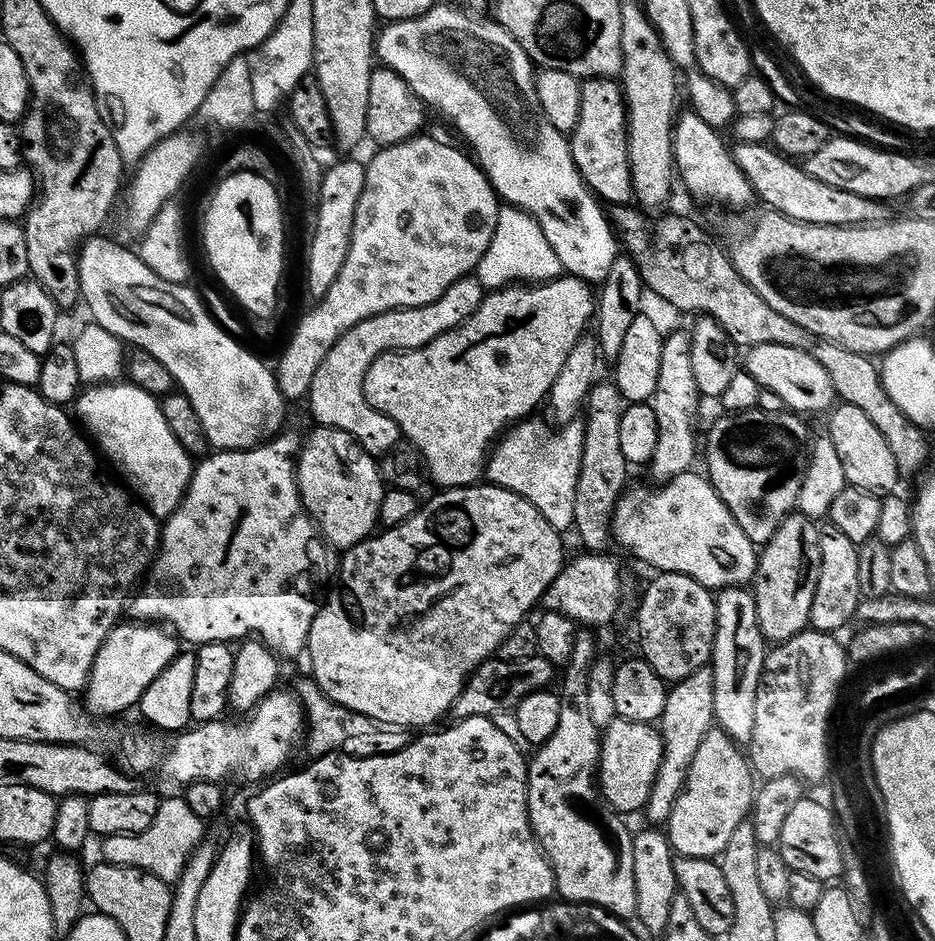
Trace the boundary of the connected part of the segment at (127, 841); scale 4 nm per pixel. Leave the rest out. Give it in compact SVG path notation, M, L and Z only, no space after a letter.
M179 795L172 796L169 800L164 798L160 800L154 822L150 822L146 830L103 837L99 841L100 852L104 855L101 857L105 864L137 868L162 878L172 886L182 874L188 855L205 839L204 828L205 821L197 818L194 810L190 810L190 806L186 806Z

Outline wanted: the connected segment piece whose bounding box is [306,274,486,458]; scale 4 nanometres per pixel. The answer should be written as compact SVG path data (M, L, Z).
M469 274L455 280L437 300L426 306L383 312L346 330L346 334L342 334L338 342L334 342L326 358L322 358L322 366L318 366L314 382L310 382L306 405L308 404L309 410L312 411L315 423L350 434L374 458L385 456L392 451L401 443L400 428L393 420L388 420L381 412L374 410L370 402L366 402L364 379L368 363L384 352L420 348L438 338L438 334L458 327L463 320L474 314L474 310L478 310L485 295L484 285L475 275Z

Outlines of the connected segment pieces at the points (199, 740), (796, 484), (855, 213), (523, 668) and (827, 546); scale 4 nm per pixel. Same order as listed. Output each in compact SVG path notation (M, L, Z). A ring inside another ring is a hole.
M273 690L266 698L256 703L256 707L243 718L221 718L211 720L205 724L196 724L187 730L181 731L176 740L168 748L164 756L164 772L172 780L177 780L180 786L187 786L199 780L215 780L224 782L227 776L240 775L244 780L267 781L275 777L285 767L284 763L292 756L296 747L301 747L302 737L306 732L306 709L300 702L295 691L280 692Z
M753 410L750 412L730 412L727 414L720 414L720 417L712 424L712 429L708 432L708 437L703 437L702 440L702 460L704 456L704 464L706 469L706 475L708 481L714 486L714 490L722 498L724 505L730 510L730 514L734 518L734 522L738 522L738 526L742 526L742 534L746 534L746 538L750 538L750 542L757 546L763 546L768 543L768 540L775 531L778 530L778 526L783 519L790 515L796 508L796 499L798 498L798 490L802 490L802 478L808 473L808 457L810 455L810 448L807 443L803 444L802 441L807 441L808 428L803 424L801 417L797 413L791 410L785 410L782 412L761 412L759 410Z
M740 142L735 146L737 148L731 149L732 157L742 174L746 174L755 199L761 200L773 212L780 212L798 222L826 226L874 224L885 215L885 207L879 201L862 194L850 194L850 190L838 190L838 186L826 186L826 182L818 182L818 178L811 176L799 163L781 156L775 147L767 143Z
M539 654L521 660L502 660L489 658L468 675L468 681L462 686L458 698L454 698L450 709L453 721L486 716L503 712L515 713L516 708L527 695L534 694L540 689L547 689L552 680L554 665Z
M830 522L823 525L820 542L821 572L810 605L808 623L815 631L836 634L839 628L853 623L855 608L862 599L858 586L858 545L850 542L850 538L846 538L846 534Z

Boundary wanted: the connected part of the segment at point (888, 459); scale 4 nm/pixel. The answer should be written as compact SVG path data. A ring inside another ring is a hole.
M843 402L837 403L827 413L826 419L826 435L830 442L834 442L834 450L842 461L845 485L877 494L895 493L896 483L901 483L902 480L898 462L894 462L894 453L890 451L886 437L874 427L874 422L870 422L870 418L862 410L858 410L858 406Z

